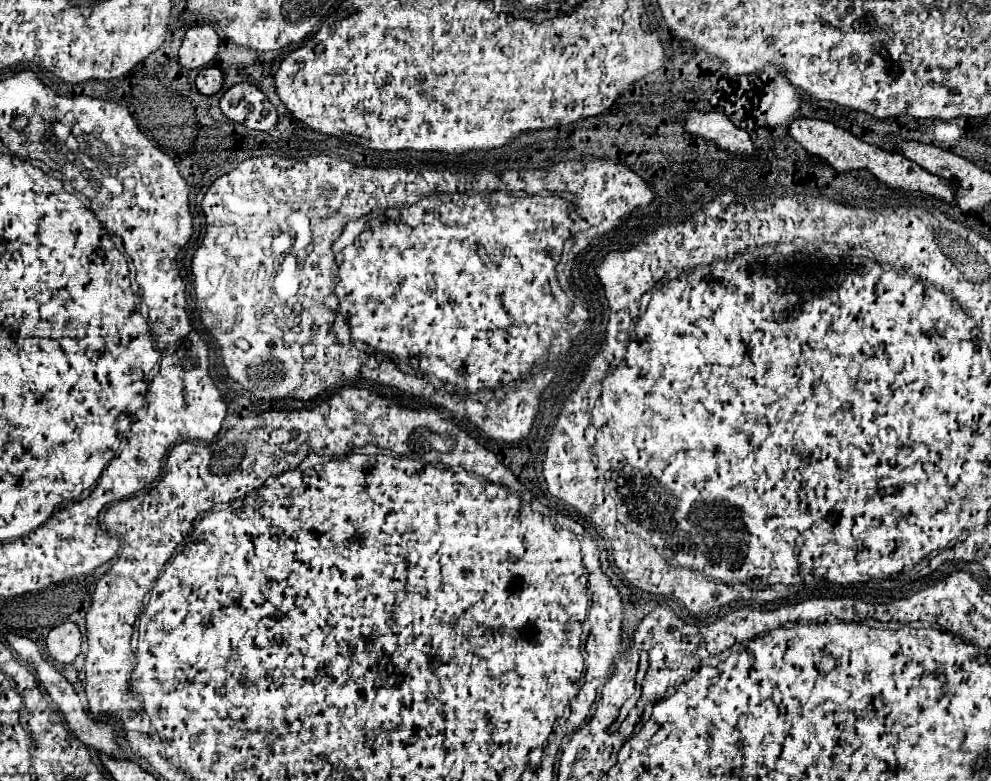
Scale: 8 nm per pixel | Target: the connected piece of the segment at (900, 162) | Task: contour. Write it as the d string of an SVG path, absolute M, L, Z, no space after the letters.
M799 118L789 126L789 134L791 138L795 138L805 150L809 150L813 156L825 160L827 164L831 164L835 170L839 172L849 172L849 170L871 170L883 184L897 188L897 190L909 190L909 192L925 192L931 196L937 196L945 202L955 202L955 182L951 180L943 180L937 178L929 172L925 172L923 168L919 168L919 164L907 160L901 154L895 152L885 152L877 146L865 144L861 140L857 140L855 136L851 136L851 132L831 124L831 122L823 122L823 120L813 120L813 118Z

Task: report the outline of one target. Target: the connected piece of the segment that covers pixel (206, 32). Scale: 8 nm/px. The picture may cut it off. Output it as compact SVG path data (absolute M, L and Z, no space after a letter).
M193 26L187 30L183 38L183 46L179 50L181 66L185 68L201 68L217 56L219 36L213 26Z

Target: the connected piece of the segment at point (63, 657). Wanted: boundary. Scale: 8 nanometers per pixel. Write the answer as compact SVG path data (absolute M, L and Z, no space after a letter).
M75 622L55 626L47 636L47 648L57 662L71 664L81 652L81 630Z

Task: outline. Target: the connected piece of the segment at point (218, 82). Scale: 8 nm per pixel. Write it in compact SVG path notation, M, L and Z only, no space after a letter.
M207 66L197 74L195 82L197 82L197 90L201 94L213 96L223 88L223 70L217 66Z

